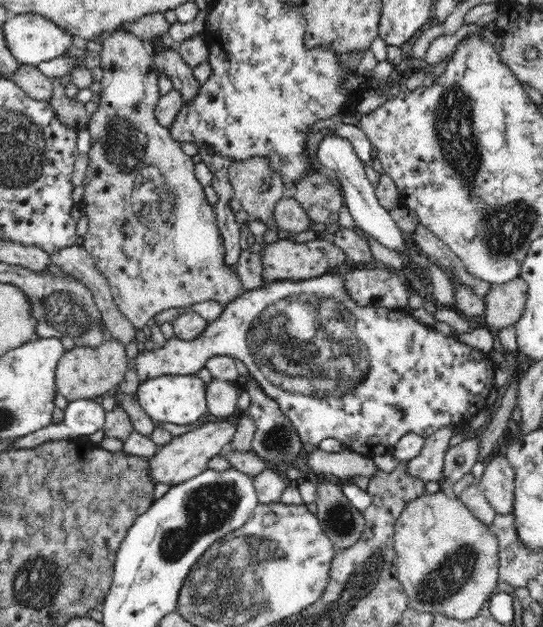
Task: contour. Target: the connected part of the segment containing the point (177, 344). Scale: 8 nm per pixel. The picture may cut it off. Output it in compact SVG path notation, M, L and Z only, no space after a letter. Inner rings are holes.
M331 271L311 279L281 279L265 282L264 285L257 287L257 289L243 290L241 295L223 305L220 316L213 321L209 321L205 325L205 331L199 337L185 341L173 336L166 341L163 347L155 347L153 351L145 351L145 353L141 353L134 360L137 364L139 380L140 382L145 382L161 375L197 374L198 371L206 367L209 359L213 359L215 356L232 357L233 360L243 362L254 380L259 384L260 389L265 393L265 396L273 399L274 403L278 404L279 410L285 415L285 418L289 419L291 426L296 434L299 435L302 443L317 445L323 439L339 439L344 448L372 458L385 457L391 454L396 443L407 433L415 433L427 438L435 431L443 429L443 427L457 427L461 424L466 425L471 420L479 420L486 411L485 407L490 396L490 390L494 389L496 385L495 374L497 368L491 362L488 354L459 341L458 338L446 336L430 326L421 324L406 309L390 310L375 306L357 305L347 293L344 275Z

